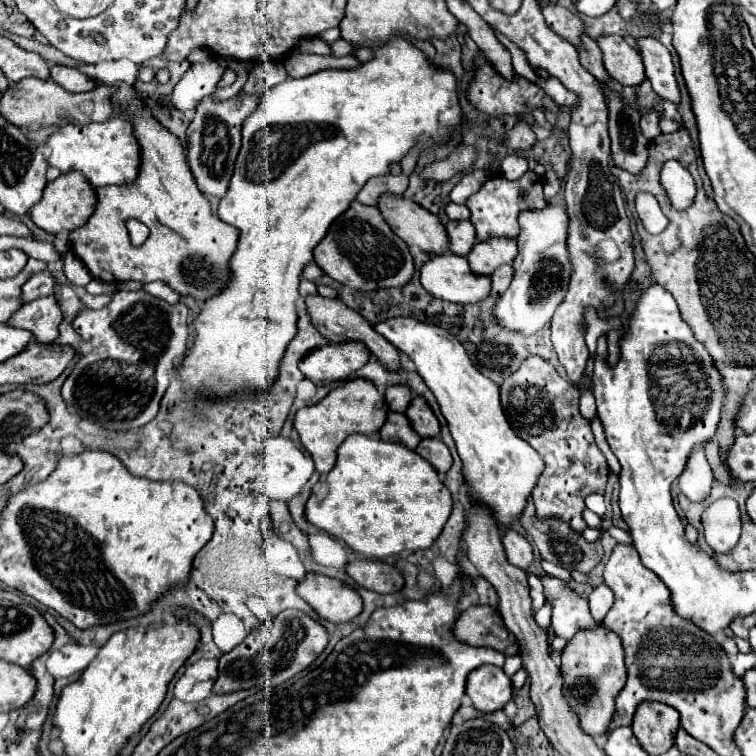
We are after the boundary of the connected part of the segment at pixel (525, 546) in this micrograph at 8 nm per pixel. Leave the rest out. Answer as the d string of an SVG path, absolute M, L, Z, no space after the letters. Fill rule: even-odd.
M505 530L503 546L505 546L507 560L513 566L527 570L533 564L533 550L531 550L531 544L525 540L525 536L517 534L515 530Z

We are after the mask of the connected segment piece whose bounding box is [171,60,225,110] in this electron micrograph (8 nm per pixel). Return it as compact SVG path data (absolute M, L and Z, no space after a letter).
M217 60L191 64L191 68L183 74L179 84L175 86L171 104L179 110L195 108L203 96L215 92L217 82L221 80L223 72L225 68Z

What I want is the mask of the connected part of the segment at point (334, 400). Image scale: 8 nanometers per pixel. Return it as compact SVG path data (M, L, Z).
M367 378L349 380L337 388L333 388L319 404L305 406L295 414L295 430L301 436L305 450L311 454L315 462L315 470L319 474L327 474L337 460L337 448L349 434L377 434L379 428L387 420L387 402L385 396L375 388L375 384Z

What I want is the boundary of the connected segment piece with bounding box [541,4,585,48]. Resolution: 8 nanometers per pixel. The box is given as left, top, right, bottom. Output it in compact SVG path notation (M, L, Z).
M545 4L541 10L543 10L547 26L557 36L567 40L575 48L581 46L581 36L585 34L585 26L583 26L583 22L581 22L581 18L577 14L569 12L567 8L561 8L557 4Z

